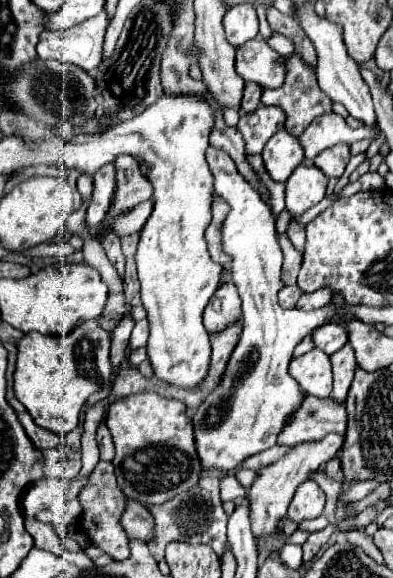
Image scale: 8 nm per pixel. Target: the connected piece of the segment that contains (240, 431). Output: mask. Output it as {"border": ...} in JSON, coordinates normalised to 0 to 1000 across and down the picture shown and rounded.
{"border":[[[532,254],[527,282],[547,310],[547,334],[583,355],[583,369],[562,386],[562,420],[567,438],[588,445],[578,476],[618,517],[623,566],[562,666],[496,711],[491,739],[517,808],[578,815],[705,766],[715,742],[725,742],[776,690],[756,659],[730,645],[746,604],[781,576],[847,555],[852,538],[847,524],[807,538],[720,535],[705,524],[705,503],[723,495],[712,488],[720,441],[700,413],[695,369],[664,337],[603,299],[598,279],[573,261]]]}

